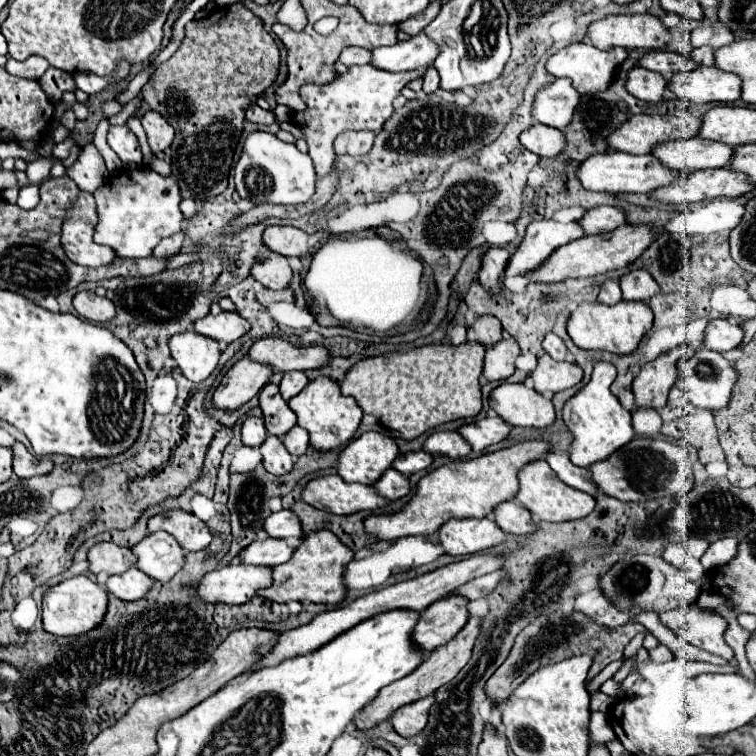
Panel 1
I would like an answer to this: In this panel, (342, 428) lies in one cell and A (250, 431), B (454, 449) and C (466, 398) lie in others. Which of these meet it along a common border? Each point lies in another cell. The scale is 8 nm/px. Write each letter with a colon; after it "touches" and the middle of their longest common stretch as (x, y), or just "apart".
A: apart
B: apart
C: touches (351, 397)

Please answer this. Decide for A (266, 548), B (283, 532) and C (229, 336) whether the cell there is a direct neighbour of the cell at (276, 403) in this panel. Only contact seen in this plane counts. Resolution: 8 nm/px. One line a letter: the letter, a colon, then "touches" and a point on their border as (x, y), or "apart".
A: apart
B: apart
C: apart

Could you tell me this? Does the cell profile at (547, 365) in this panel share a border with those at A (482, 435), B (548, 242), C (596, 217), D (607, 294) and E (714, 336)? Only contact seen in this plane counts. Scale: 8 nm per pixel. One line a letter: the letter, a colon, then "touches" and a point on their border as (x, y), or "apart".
A: apart
B: apart
C: apart
D: apart
E: apart

